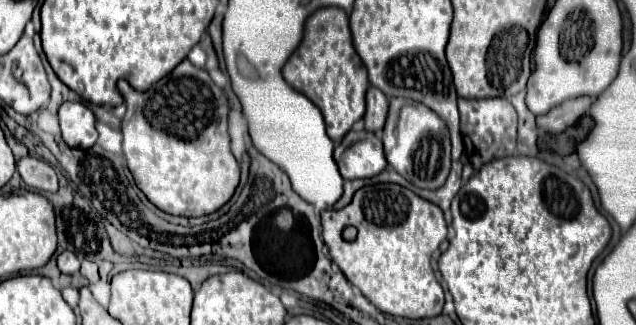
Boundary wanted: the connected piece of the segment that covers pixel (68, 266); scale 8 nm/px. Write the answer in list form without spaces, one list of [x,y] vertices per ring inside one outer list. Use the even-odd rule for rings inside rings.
[[[63,251],[57,257],[57,265],[59,265],[61,273],[65,273],[65,275],[73,275],[79,271],[79,259],[71,251]]]

